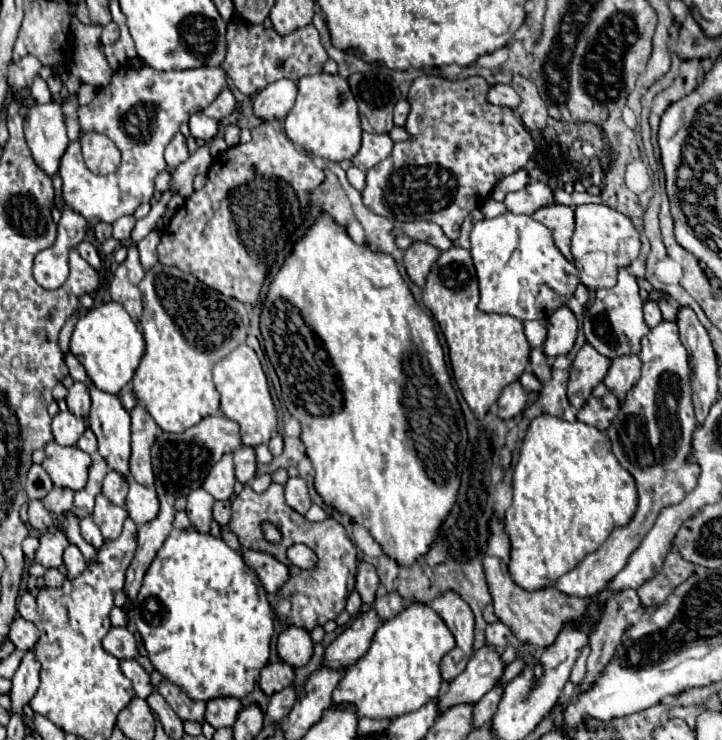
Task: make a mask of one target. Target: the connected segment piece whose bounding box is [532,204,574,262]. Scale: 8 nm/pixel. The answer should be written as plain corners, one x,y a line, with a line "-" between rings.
552,204
548,208
540,208
532,214
534,220
538,220
540,224
544,224
552,236
554,236
554,244
558,246
558,250
572,262
572,254
570,254
570,238
574,232
574,210
570,206
560,206
560,204

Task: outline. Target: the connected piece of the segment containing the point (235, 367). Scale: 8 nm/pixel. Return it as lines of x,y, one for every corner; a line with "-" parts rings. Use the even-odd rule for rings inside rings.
242,344
234,352
230,352
214,366
214,384
220,394
222,414
240,424
244,446
268,444
272,430
276,428
276,408
256,352
248,344

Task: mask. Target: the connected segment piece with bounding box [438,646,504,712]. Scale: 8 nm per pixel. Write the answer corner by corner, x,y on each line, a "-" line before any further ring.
492,646
480,648
478,652
472,654
466,670
448,684
448,690
444,694
440,694
440,698
438,698
438,710
446,712
448,708
458,706
458,704
476,704
488,690
494,688
494,684
500,680
502,672
504,672
504,666
500,662
500,656
494,652
494,648

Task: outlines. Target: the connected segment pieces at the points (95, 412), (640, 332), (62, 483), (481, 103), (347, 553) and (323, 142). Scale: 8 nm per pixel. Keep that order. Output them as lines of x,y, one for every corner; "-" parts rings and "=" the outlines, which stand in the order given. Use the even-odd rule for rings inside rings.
90,384
92,410
88,426
98,438
98,452
106,460
108,468
128,476
130,480
130,414
122,408
120,398
98,390
=
624,268
618,272
618,284
608,290
598,290
594,304
586,310
584,316
584,336
602,356
616,358
628,354
640,354
640,340
650,332
642,316
642,298
638,294
636,278
=
54,440
44,448
46,458
42,468
52,478
54,486
70,488
74,492
86,488
88,468
92,464
90,454
82,452
78,446
58,446
=
418,76
408,92
410,114
404,128
410,134
410,140
396,142
392,154
366,172
366,190
362,192
364,204
372,212
390,216
390,220
396,222
434,222
454,242
464,218
490,196
492,186
500,178
524,168
534,152
534,142
522,120
518,120
510,108
486,102
488,88
488,82
480,76
470,76
464,80
=
272,482
268,490
262,494
254,492
250,486
244,486
244,490
236,498
232,498
232,518
226,528
238,536
244,548
270,552
280,562
288,564
290,578
276,592
274,596
276,602
272,604
272,612
282,624
300,626
312,632
316,626
324,626
328,620
336,620
338,614
344,610
346,600
354,590
358,558
356,558
356,548
352,540
334,518
326,518
324,522
308,522
302,514
298,514
286,504
284,486
-
264,522
272,522
274,526
278,526
282,534
280,542
268,542
264,538
264,530
262,530
-
292,544
306,544
310,550
314,550
318,562
312,570
302,570
288,560
286,550
=
318,72
312,76
302,76
298,82
298,98
284,120
286,136
306,152
328,158
334,162
354,158
360,150
360,116
356,100
348,88
348,82
338,74

